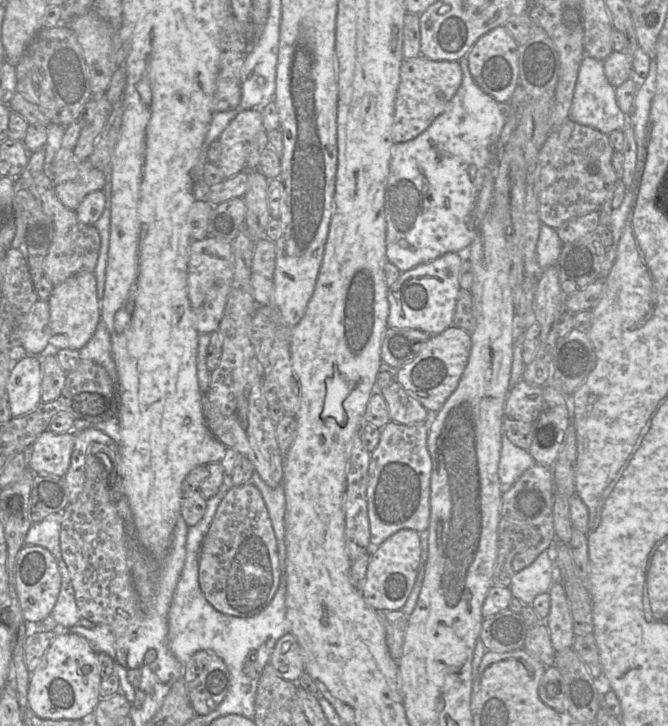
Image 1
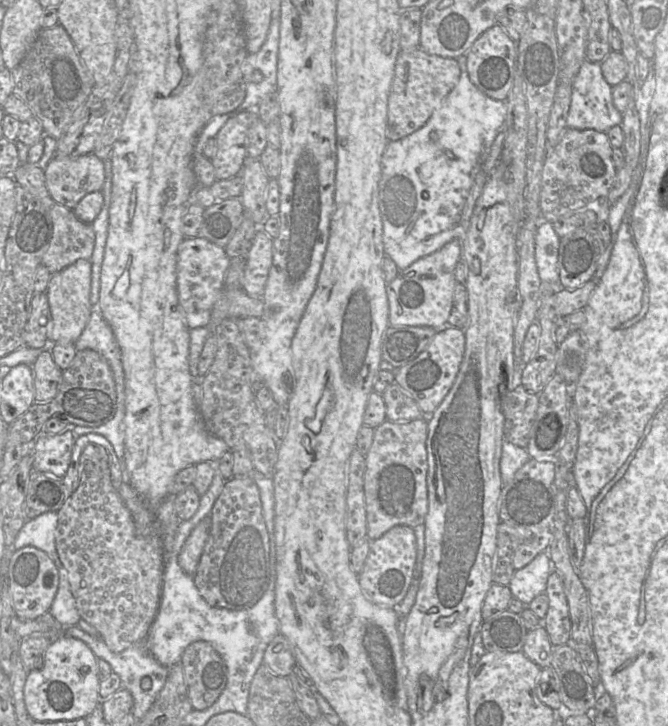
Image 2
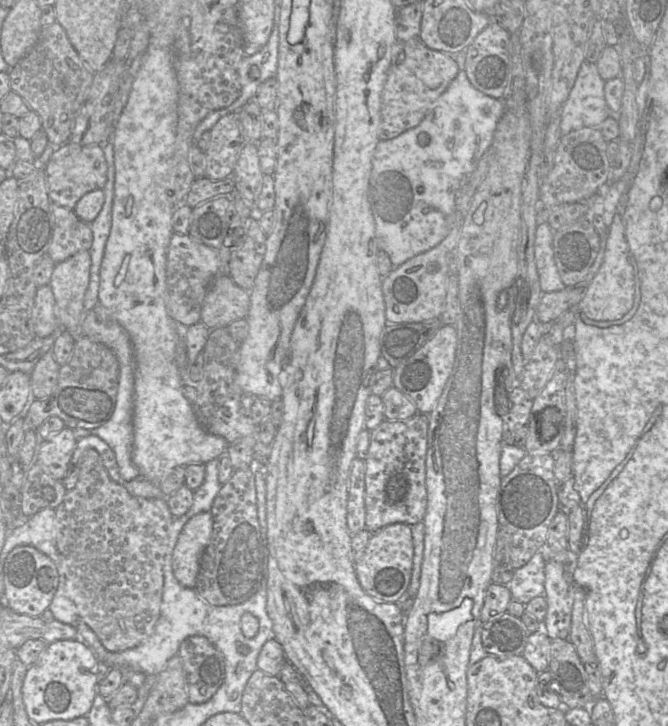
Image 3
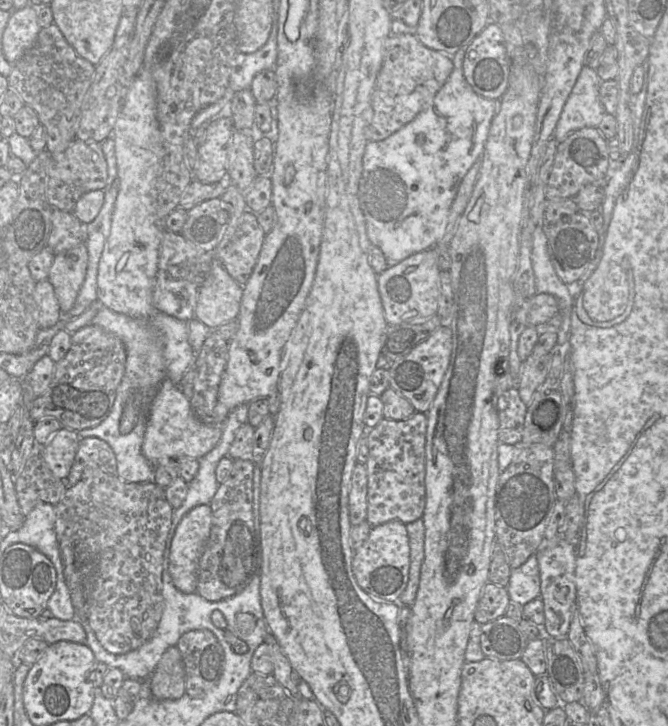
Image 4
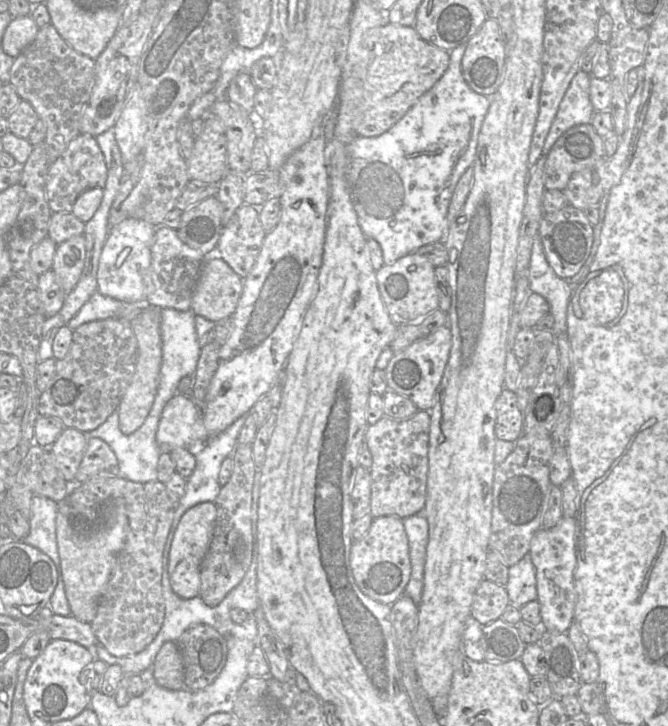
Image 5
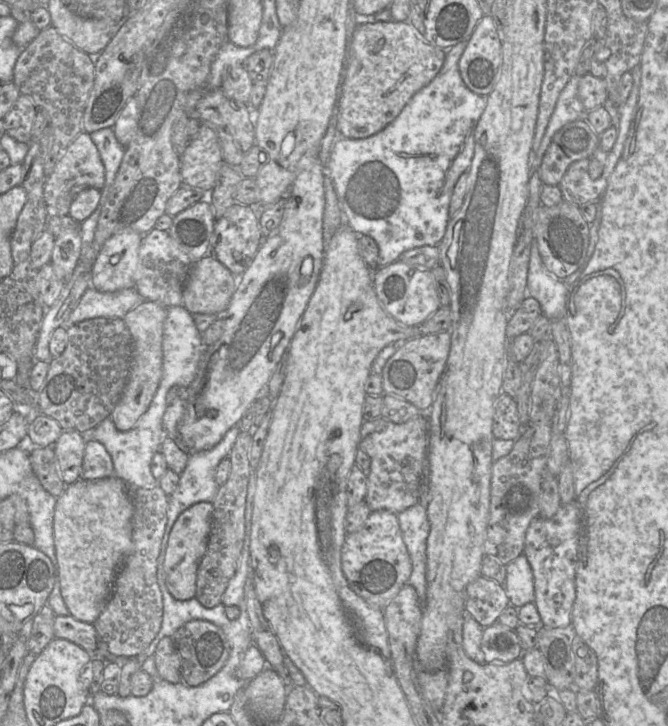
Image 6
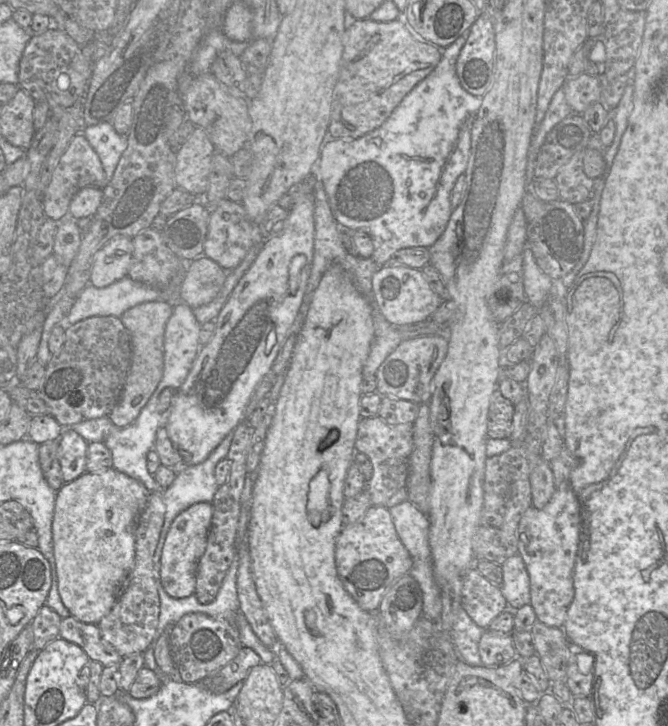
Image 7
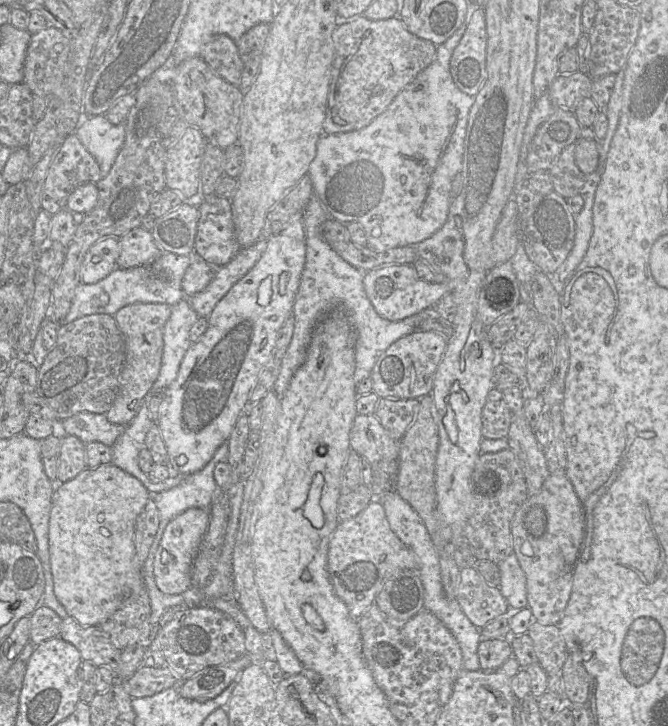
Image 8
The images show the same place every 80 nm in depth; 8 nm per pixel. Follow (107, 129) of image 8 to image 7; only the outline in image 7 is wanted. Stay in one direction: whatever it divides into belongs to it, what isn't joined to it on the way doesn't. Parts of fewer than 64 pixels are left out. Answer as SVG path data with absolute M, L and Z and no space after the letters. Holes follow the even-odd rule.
M109 122L86 126L83 135L97 153L105 172L106 184L109 183L127 148L128 136L118 134Z

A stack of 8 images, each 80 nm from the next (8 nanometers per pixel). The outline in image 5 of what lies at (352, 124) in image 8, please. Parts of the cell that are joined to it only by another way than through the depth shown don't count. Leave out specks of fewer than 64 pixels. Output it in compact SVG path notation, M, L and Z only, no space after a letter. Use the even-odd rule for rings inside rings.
M390 22L369 30L362 45L372 53L372 61L361 85L361 102L356 108L353 130L357 137L377 137L396 124L441 78L449 65L449 52L424 41L414 27L395 25Z

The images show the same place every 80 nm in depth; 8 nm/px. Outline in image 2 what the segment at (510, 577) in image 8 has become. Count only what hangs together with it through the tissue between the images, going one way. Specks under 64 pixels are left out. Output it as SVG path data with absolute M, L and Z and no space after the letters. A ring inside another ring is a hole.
M548 553L538 554L526 566L515 570L508 584L513 597L528 606L536 596L545 593L552 570L552 561Z

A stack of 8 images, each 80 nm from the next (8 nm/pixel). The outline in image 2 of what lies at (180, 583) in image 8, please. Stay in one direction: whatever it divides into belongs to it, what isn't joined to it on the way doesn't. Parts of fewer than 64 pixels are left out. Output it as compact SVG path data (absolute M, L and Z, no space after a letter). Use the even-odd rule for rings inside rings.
M211 516L202 519L191 531L179 555L178 564L184 573L194 578L211 528Z

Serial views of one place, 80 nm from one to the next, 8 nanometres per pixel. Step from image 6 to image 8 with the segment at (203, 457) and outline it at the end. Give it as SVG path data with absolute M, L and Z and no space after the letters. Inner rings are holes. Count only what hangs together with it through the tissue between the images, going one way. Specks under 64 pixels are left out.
M225 442L216 450L213 458L202 470L188 476L182 476L182 481L176 487L151 495L151 499L153 499L159 511L160 524L154 541L149 549L148 556L142 566L142 576L151 577L151 564L152 561L154 561L162 534L173 518L190 508L203 508L209 510L216 492L219 489L214 480L214 468L219 462L227 462L228 452L229 445L228 442Z

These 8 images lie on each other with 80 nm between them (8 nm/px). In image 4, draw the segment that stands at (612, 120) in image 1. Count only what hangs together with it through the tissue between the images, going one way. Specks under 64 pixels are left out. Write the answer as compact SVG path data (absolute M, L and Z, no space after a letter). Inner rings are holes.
M582 67L557 122L553 134L556 141L582 128L597 128L606 113L600 100L601 82L595 69Z

